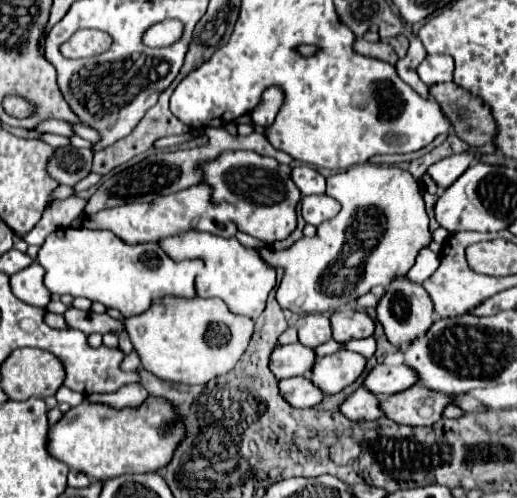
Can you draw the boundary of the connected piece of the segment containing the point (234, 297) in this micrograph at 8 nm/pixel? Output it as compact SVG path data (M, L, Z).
M185 232L177 236L169 236L159 240L161 248L165 248L175 260L183 258L203 258L205 268L201 276L197 276L197 296L201 298L221 298L231 308L231 312L257 318L267 302L267 294L275 286L275 268L269 266L257 250L245 248L239 244L237 238L221 238L215 234L205 232Z

